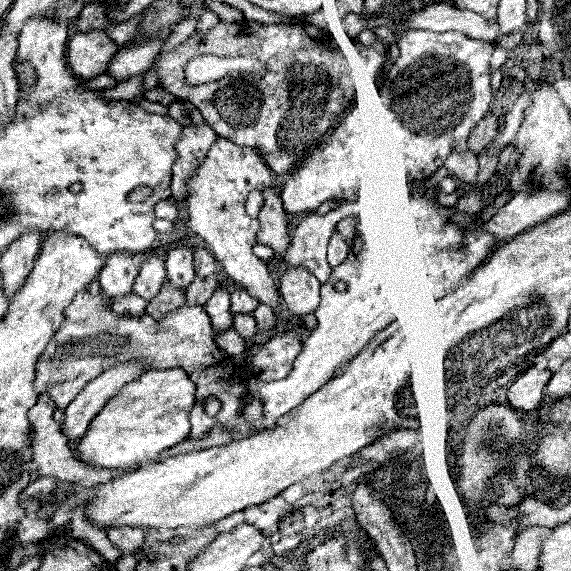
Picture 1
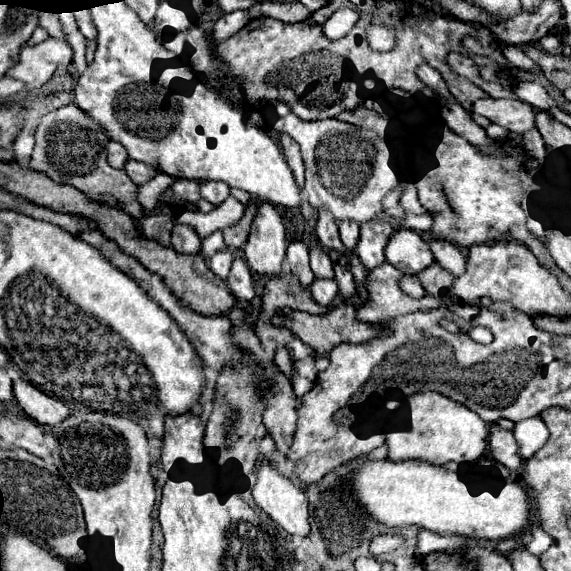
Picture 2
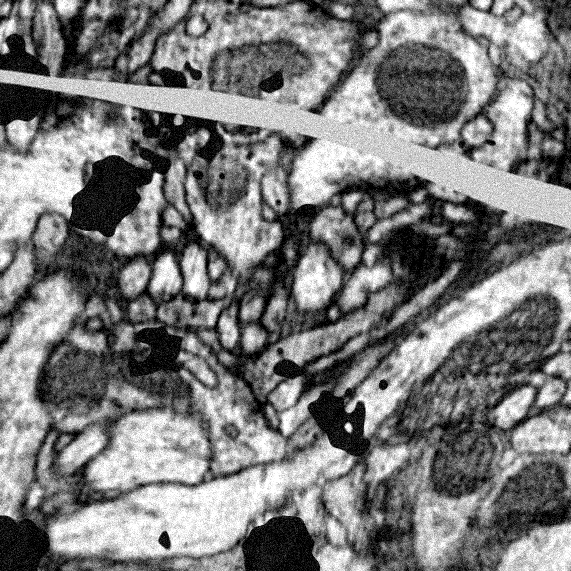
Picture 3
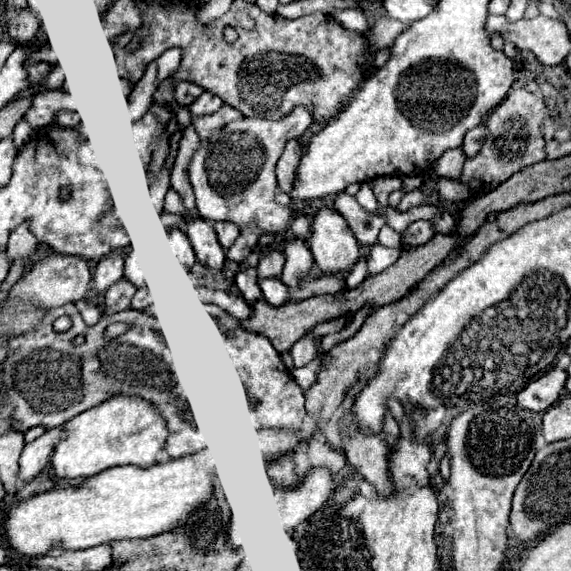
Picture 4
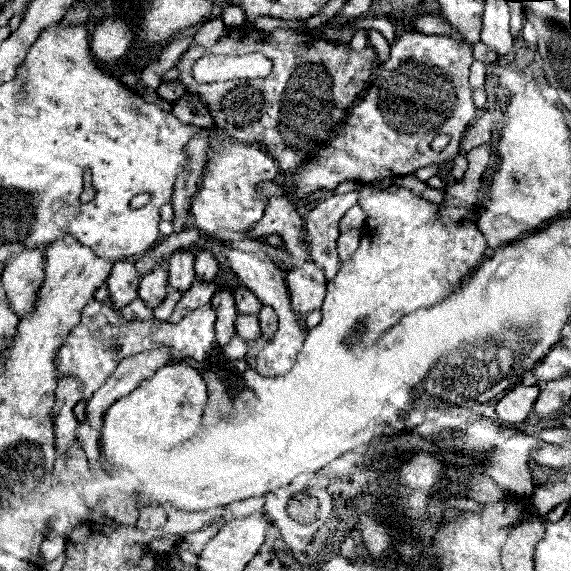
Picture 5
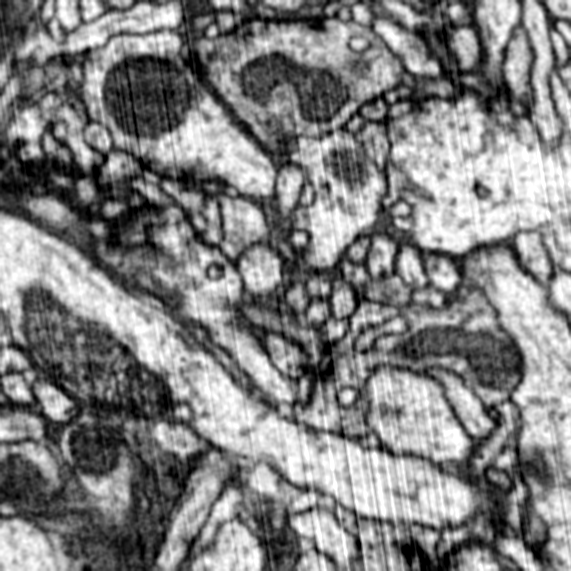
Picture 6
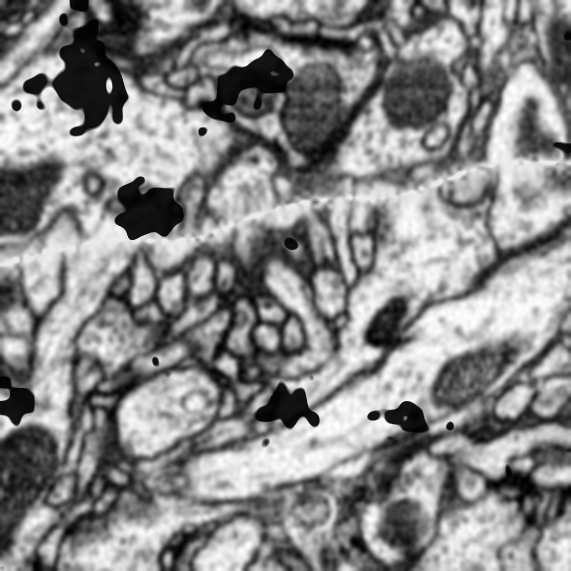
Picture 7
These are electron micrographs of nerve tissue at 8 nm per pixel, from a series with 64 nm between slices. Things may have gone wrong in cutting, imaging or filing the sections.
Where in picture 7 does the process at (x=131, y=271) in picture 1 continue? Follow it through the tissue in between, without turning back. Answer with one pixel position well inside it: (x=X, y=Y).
(x=144, y=286)

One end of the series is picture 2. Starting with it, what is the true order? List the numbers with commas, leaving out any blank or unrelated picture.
2, 4, 3, 6, 1, 5, 7

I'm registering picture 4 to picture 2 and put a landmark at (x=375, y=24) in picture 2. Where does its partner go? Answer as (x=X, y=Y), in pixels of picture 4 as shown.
(x=215, y=20)

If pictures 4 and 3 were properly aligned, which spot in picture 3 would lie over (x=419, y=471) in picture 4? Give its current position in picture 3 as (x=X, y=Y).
(x=378, y=504)

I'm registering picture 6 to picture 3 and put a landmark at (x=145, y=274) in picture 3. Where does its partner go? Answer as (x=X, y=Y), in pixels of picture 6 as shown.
(x=431, y=263)

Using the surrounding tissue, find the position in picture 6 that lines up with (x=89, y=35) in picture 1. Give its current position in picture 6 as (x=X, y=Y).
(x=455, y=24)

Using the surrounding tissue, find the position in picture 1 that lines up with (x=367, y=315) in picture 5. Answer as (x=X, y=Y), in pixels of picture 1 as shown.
(x=362, y=322)

